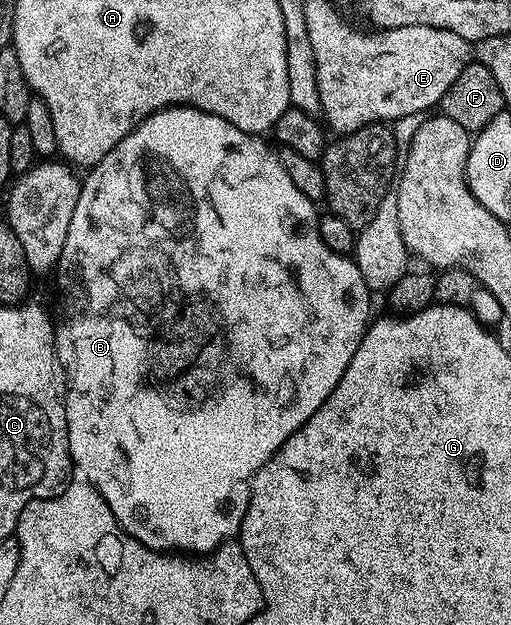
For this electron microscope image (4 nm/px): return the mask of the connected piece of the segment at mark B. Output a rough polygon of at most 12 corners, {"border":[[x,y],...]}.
{"border":[[185,105],[80,183],[70,457],[164,553],[371,322],[265,138]]}

